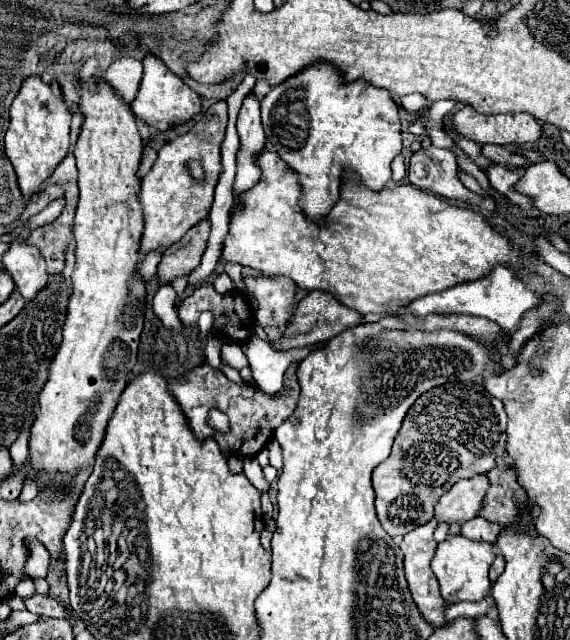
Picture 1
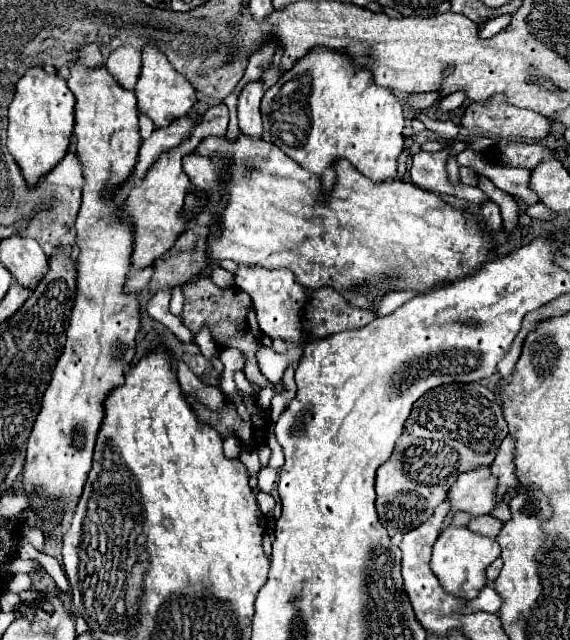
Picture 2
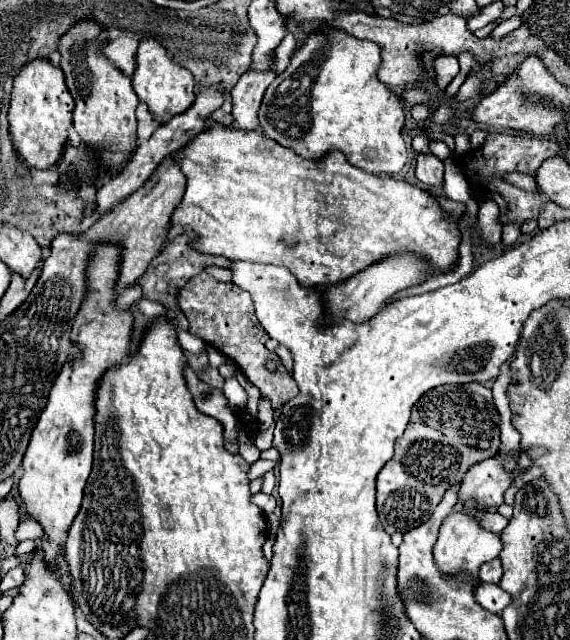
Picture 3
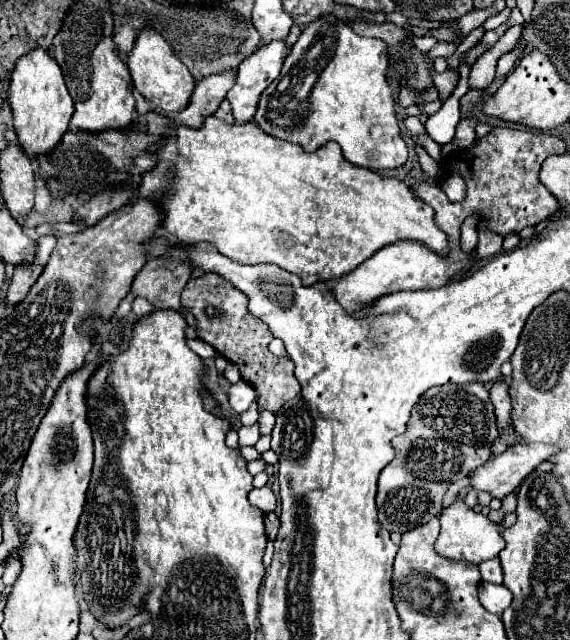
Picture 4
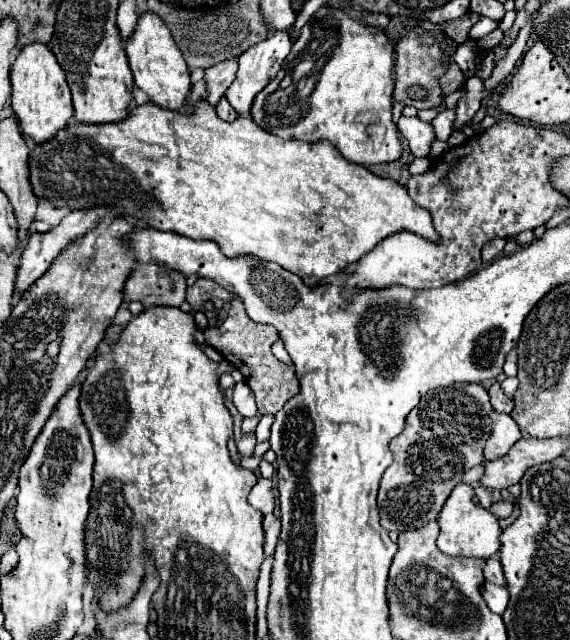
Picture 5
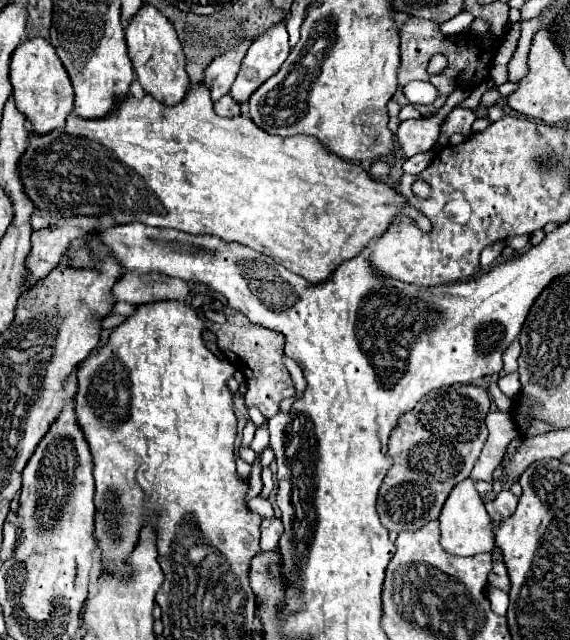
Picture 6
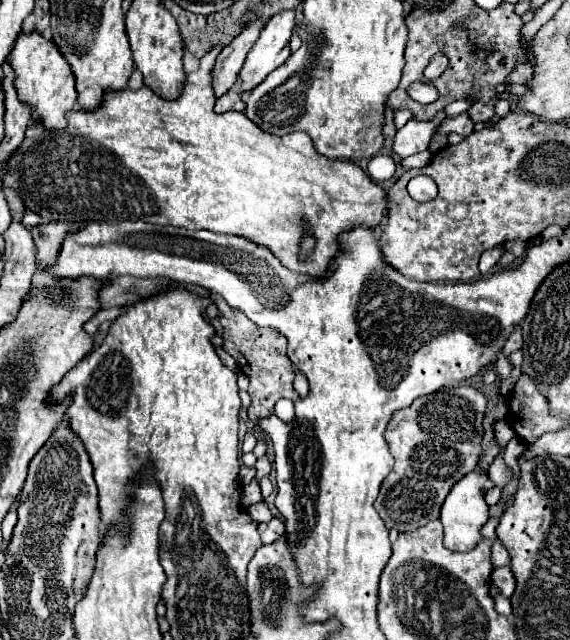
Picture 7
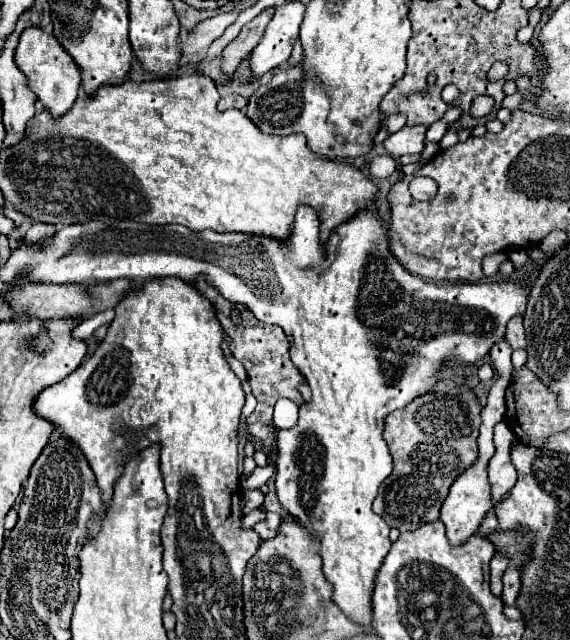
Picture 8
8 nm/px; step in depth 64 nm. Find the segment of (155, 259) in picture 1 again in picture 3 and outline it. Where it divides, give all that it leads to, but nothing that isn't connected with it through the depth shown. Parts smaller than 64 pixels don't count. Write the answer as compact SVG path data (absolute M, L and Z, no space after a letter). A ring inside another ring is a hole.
M132 284L130 288L126 288L126 290L118 296L118 300L116 300L116 308L118 308L118 310L128 310L140 296L142 296L142 292L140 292L138 284Z

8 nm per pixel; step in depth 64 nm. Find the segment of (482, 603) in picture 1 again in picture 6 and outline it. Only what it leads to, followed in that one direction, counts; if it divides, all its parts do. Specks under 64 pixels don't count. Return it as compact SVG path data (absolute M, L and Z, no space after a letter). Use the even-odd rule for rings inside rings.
M488 586L486 588L486 596L488 596L490 604L492 604L492 610L496 614L506 616L506 610L508 610L508 594L502 592L502 590L498 590L498 588L494 588L494 586Z

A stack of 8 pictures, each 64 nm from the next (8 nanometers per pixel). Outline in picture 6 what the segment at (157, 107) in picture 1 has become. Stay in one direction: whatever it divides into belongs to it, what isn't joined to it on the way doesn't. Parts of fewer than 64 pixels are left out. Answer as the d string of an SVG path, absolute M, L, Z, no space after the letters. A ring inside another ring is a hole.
M142 2L140 10L130 18L126 26L126 44L134 72L144 92L166 106L178 104L188 90L188 74L184 70L186 58L182 52L182 44L172 22L156 6L152 6L150 2Z

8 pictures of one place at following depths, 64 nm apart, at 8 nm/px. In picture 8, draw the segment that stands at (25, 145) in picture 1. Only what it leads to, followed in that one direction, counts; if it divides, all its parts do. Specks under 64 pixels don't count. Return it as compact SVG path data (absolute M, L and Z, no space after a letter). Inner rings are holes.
M28 26L16 48L16 64L26 74L30 88L38 96L38 100L52 112L52 116L62 116L68 112L78 96L80 88L80 66L64 52L64 46L56 40L56 36L46 34L40 26Z

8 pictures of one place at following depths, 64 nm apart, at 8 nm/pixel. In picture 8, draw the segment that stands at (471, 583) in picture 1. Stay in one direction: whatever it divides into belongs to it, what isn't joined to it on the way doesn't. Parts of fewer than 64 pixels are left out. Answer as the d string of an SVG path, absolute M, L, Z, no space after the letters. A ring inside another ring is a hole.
M488 436L486 446L482 448L482 456L478 456L478 462L474 462L472 468L468 468L466 472L462 472L454 480L454 484L452 484L448 496L446 496L444 504L442 504L440 520L446 526L446 536L448 536L450 544L454 544L454 546L462 544L466 538L470 538L472 534L476 534L478 526L484 520L484 514L492 508L490 484L488 484L488 476L486 476L486 466L488 466L488 460L492 458L492 454L494 454L494 442L492 442L492 436ZM484 450L486 450L486 454L484 454Z

